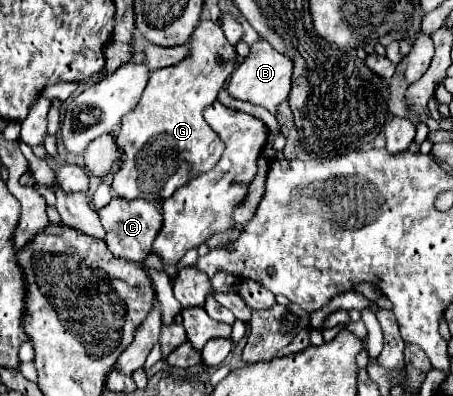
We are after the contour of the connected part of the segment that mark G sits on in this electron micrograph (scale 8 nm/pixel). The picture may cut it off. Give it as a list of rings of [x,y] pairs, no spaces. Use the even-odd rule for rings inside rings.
[[[203,19],[195,29],[189,49],[189,57],[175,67],[151,73],[137,107],[123,117],[121,131],[115,139],[123,151],[123,161],[111,179],[115,197],[163,203],[181,185],[195,175],[211,171],[219,161],[223,143],[203,119],[203,109],[217,101],[219,89],[235,69],[237,53],[225,39],[221,25],[209,19]],[[221,59],[227,63],[221,63]]]

